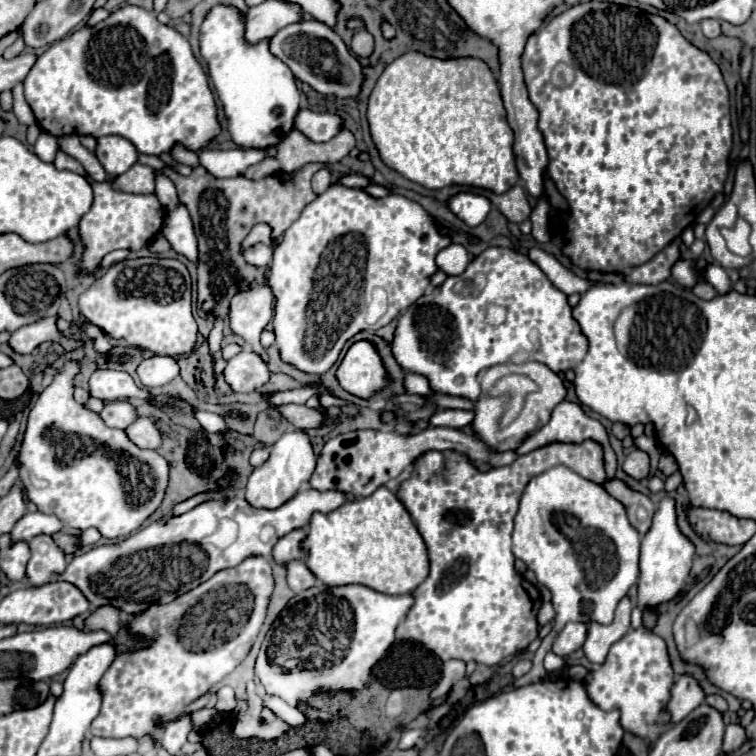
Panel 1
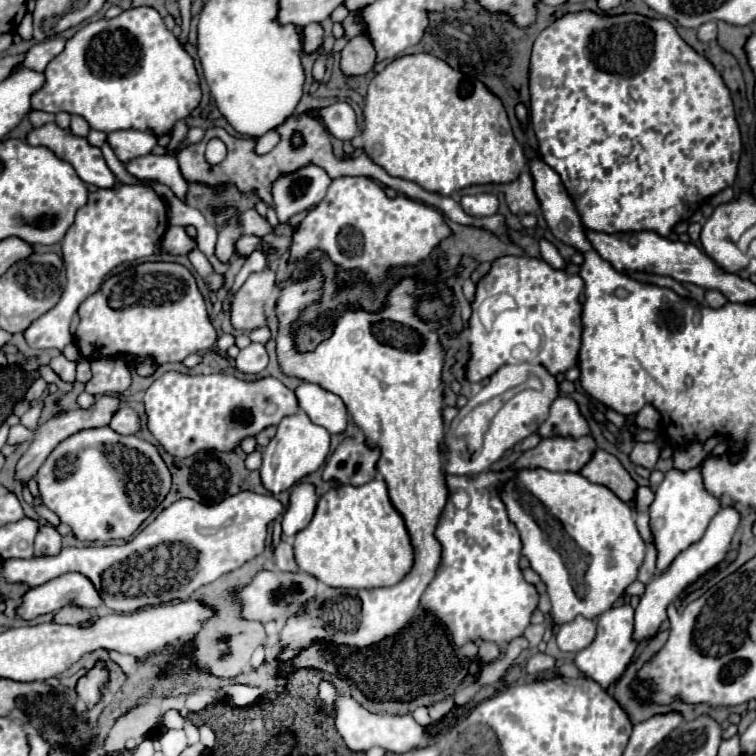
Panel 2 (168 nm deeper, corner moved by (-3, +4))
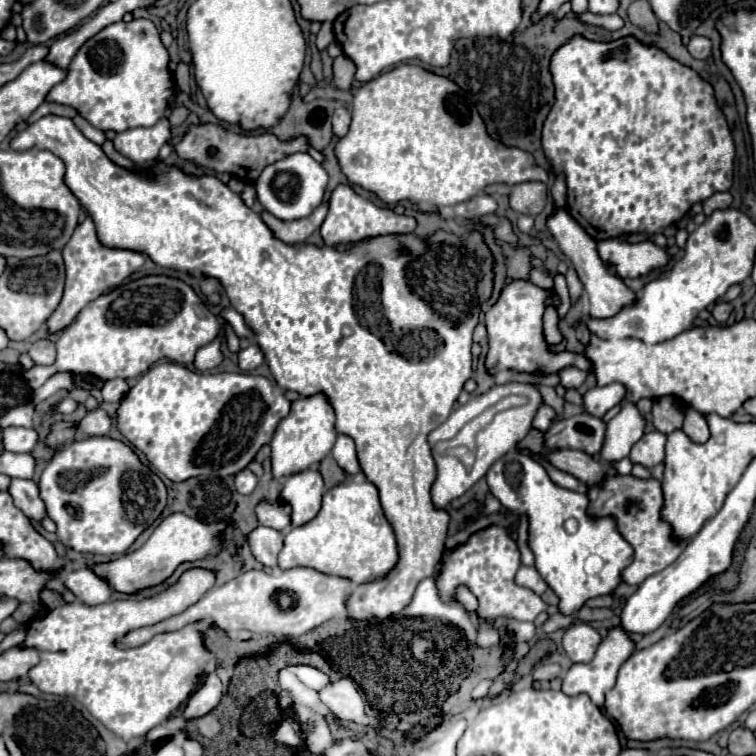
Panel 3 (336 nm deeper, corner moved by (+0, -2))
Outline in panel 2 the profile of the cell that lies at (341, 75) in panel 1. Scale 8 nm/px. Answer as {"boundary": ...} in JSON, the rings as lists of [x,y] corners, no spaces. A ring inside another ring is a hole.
{"boundary":[[[310,23],[304,27],[304,49],[306,53],[314,53],[322,47],[322,27],[320,23]]]}

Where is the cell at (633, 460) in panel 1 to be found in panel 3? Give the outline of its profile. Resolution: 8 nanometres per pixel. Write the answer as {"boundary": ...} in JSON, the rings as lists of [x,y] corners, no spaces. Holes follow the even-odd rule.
{"boundary":[[[661,431],[645,433],[631,449],[629,459],[631,463],[639,463],[647,469],[659,465],[665,457],[665,435]]]}

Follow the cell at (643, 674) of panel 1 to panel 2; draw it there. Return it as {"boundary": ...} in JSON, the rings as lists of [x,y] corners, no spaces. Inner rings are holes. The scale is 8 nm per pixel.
{"boundary":[[[734,505],[720,509],[720,511],[712,517],[712,521],[710,521],[704,537],[702,537],[700,541],[692,543],[688,549],[684,549],[684,551],[672,561],[672,565],[670,565],[668,569],[664,569],[662,573],[658,573],[658,575],[646,585],[646,589],[644,589],[642,597],[640,597],[640,603],[638,603],[638,607],[636,607],[636,623],[634,623],[634,625],[636,625],[636,629],[634,629],[634,639],[636,639],[636,641],[654,635],[654,633],[658,631],[658,627],[662,625],[662,621],[666,619],[666,609],[668,609],[668,605],[684,591],[684,587],[688,587],[690,583],[694,583],[700,575],[704,575],[708,569],[716,567],[716,565],[726,557],[728,545],[730,545],[736,529],[738,529],[738,523],[740,523],[740,513],[738,513],[738,509],[736,509]]]}

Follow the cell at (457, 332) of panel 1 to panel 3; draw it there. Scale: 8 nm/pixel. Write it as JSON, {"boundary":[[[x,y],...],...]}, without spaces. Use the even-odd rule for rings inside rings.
{"boundary":[[[515,279],[509,285],[503,287],[499,293],[497,303],[485,313],[485,323],[487,323],[487,341],[489,341],[489,351],[485,357],[485,369],[489,375],[497,375],[503,369],[517,371],[517,373],[557,373],[563,367],[569,365],[585,365],[585,357],[579,357],[569,351],[551,351],[551,345],[545,341],[545,331],[543,331],[543,313],[545,307],[559,307],[561,299],[555,291],[537,287],[529,279]]]}

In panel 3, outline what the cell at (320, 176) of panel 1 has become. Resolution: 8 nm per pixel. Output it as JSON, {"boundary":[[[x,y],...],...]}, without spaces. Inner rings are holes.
{"boundary":[[[293,153],[273,165],[267,165],[261,177],[255,181],[257,199],[277,219],[293,221],[313,213],[323,203],[327,187],[327,173],[321,163],[317,163],[309,153]]]}

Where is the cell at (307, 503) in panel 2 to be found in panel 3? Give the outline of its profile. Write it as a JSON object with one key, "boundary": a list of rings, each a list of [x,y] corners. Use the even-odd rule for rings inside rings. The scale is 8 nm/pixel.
{"boundary":[[[315,469],[291,475],[281,491],[281,503],[291,507],[291,525],[301,527],[309,523],[321,507],[323,479]]]}

